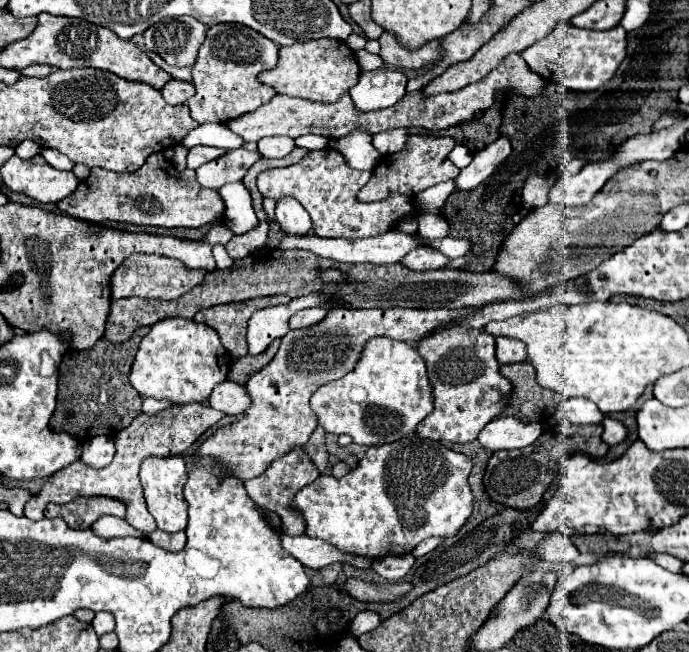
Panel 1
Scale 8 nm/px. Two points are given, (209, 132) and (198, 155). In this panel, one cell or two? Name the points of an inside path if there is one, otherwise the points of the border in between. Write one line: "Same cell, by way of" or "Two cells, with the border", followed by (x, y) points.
Two cells, with the border (189, 150), (192, 147), (197, 146), (212, 146), (227, 150)

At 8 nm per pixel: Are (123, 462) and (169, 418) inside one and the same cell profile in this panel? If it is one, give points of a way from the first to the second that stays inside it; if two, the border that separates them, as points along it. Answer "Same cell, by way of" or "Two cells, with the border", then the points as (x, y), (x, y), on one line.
Same cell, by way of (132, 460)

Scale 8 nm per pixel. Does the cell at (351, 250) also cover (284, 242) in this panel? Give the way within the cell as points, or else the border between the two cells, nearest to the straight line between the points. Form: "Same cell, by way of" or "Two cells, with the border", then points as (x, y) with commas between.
Same cell, by way of (317, 245)

